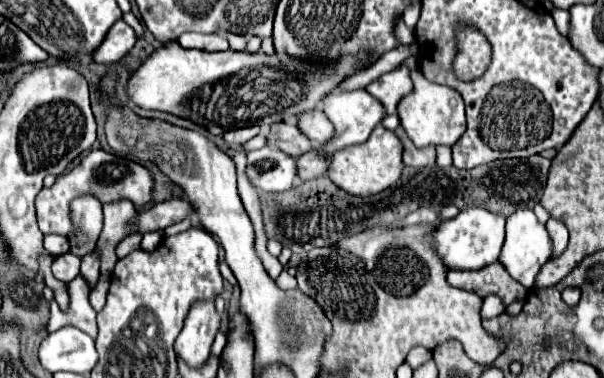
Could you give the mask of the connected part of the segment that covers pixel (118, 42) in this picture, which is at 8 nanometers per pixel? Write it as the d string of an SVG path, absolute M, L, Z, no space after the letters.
M123 20L115 22L111 30L107 32L101 46L93 52L93 62L97 64L109 64L115 60L121 60L137 42L137 36L131 26L127 26Z

